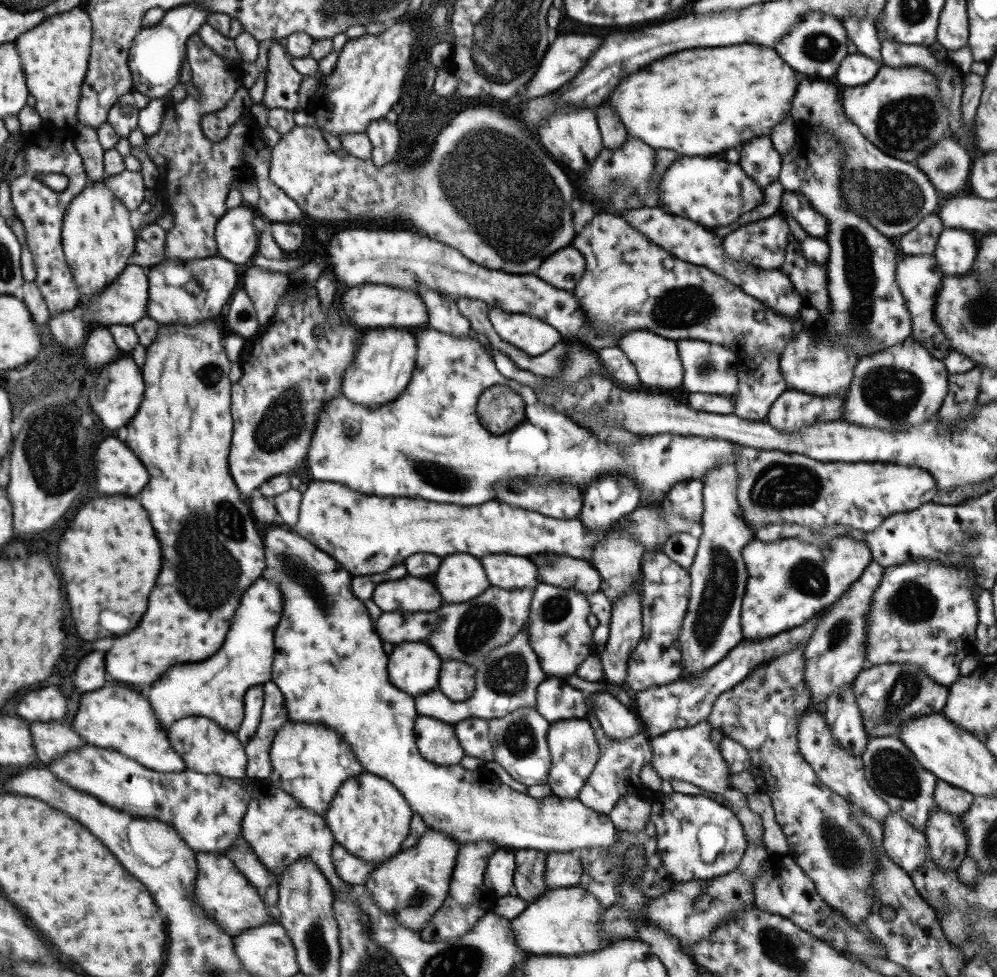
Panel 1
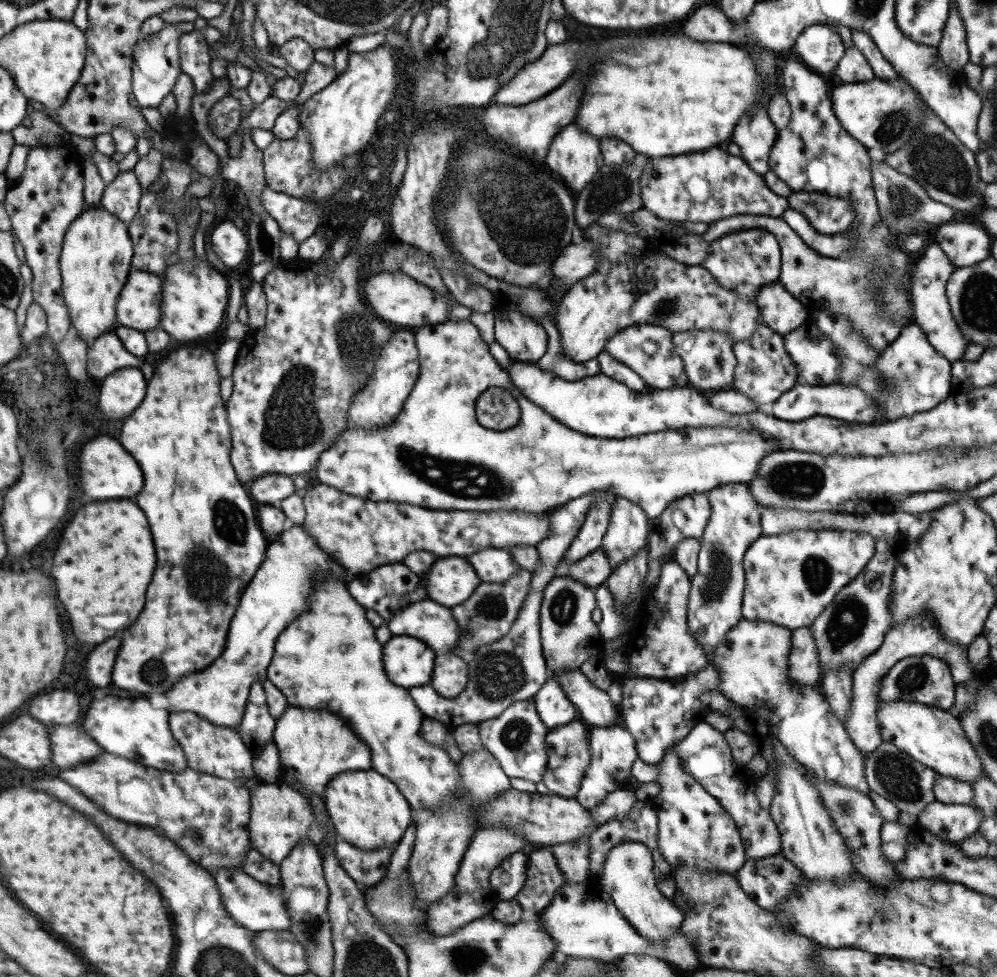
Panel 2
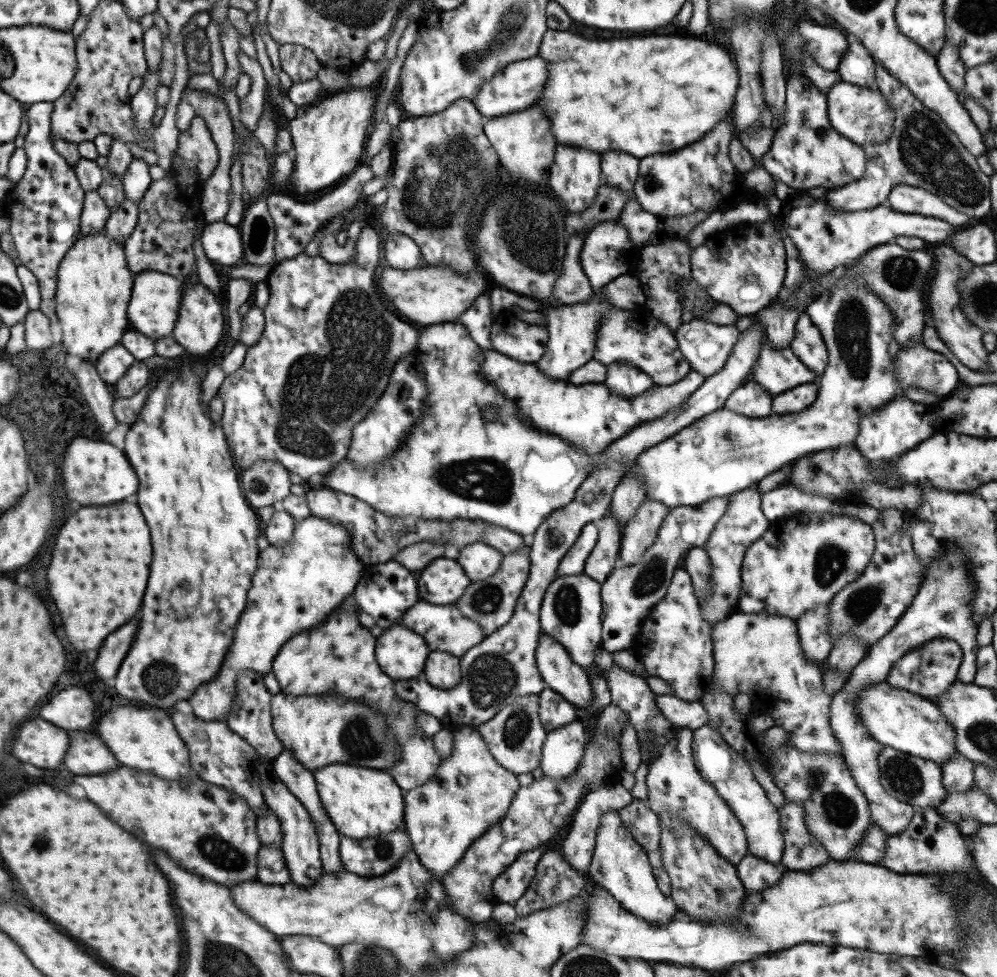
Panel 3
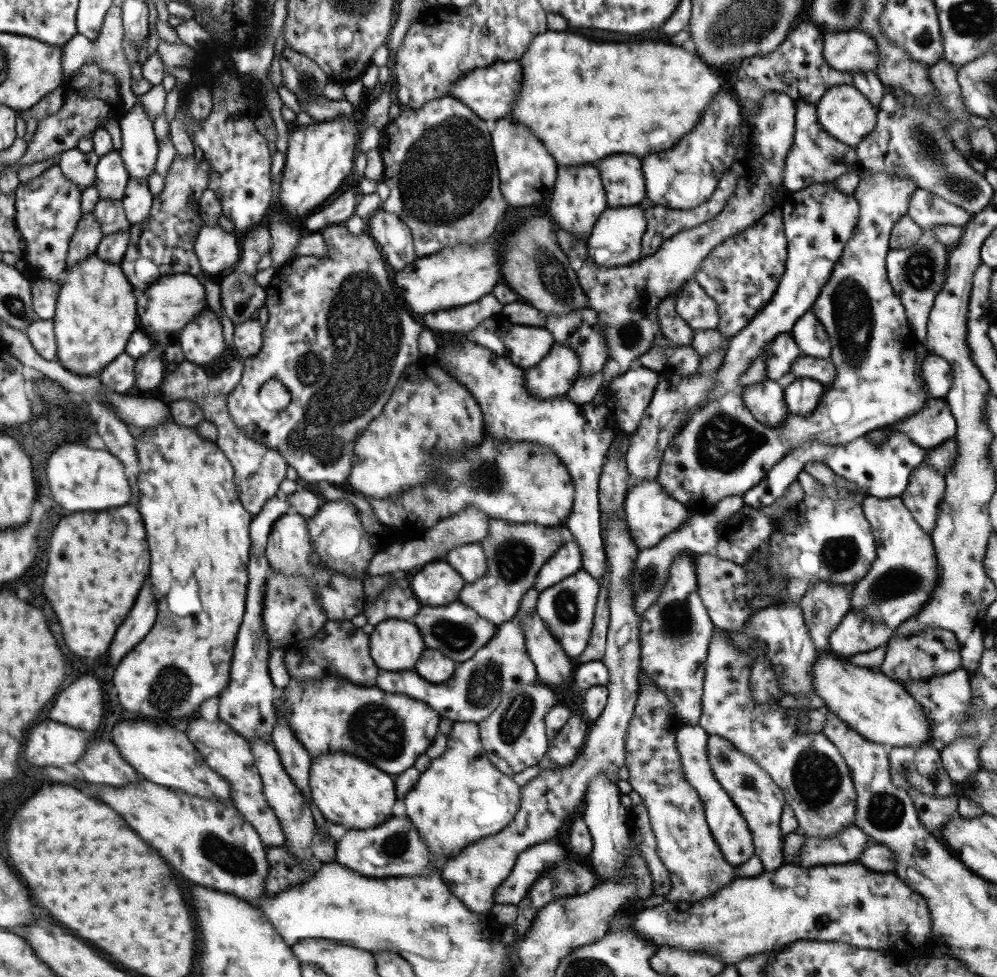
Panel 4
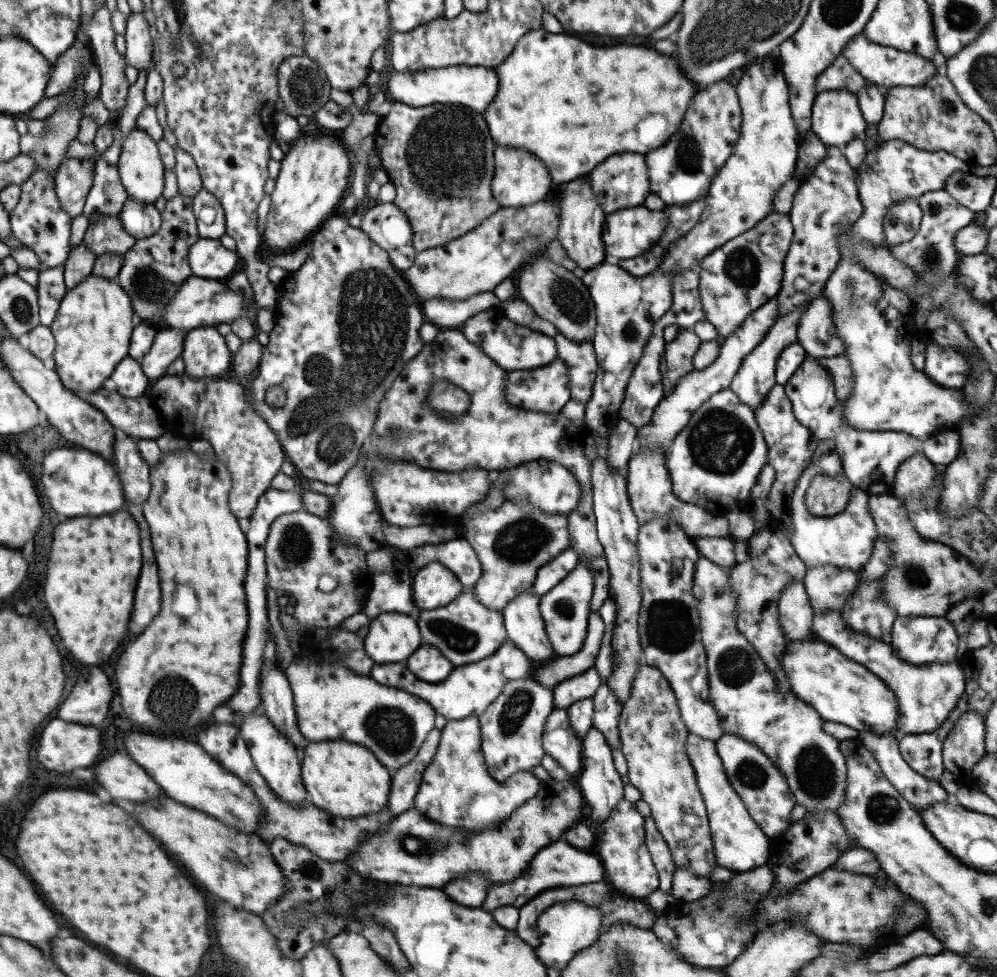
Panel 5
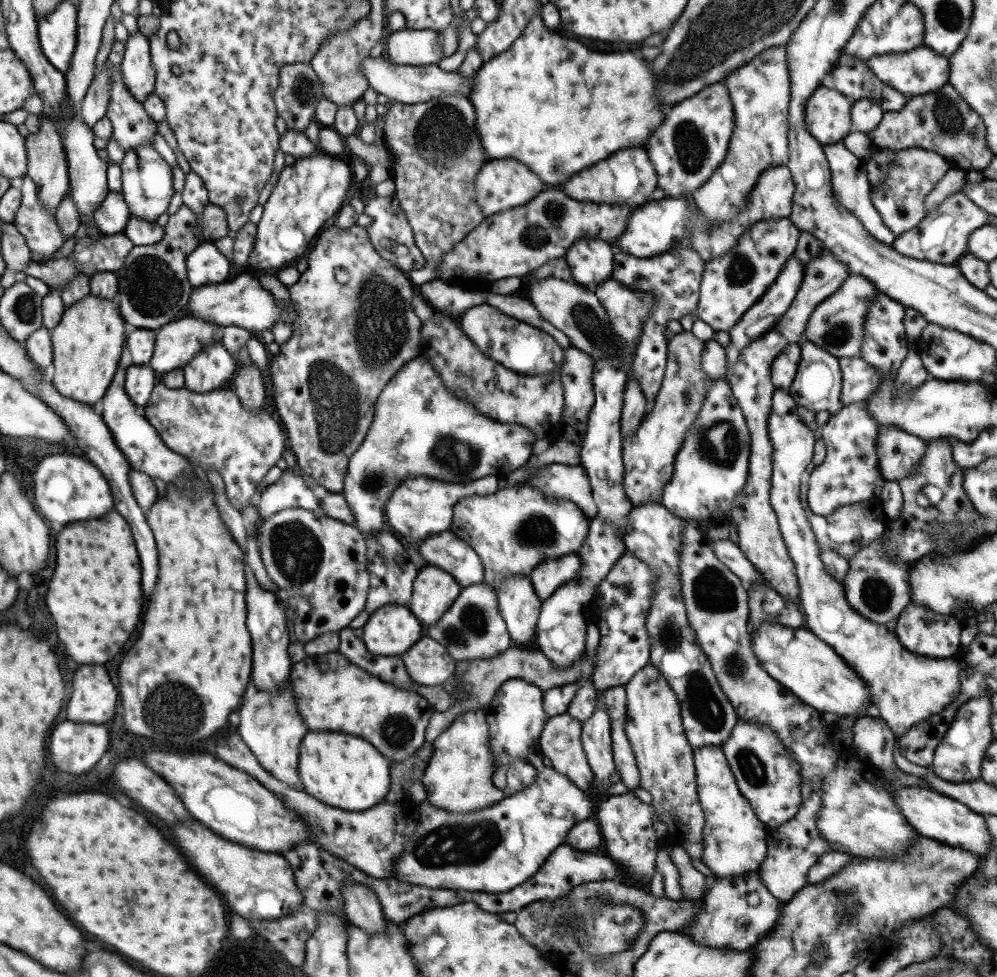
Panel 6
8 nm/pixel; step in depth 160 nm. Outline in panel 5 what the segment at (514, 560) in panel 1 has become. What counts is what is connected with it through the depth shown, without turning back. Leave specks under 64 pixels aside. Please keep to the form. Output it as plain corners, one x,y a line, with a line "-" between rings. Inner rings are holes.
455,538
438,543
434,560
449,568
463,587
472,587
481,575
480,562
465,539

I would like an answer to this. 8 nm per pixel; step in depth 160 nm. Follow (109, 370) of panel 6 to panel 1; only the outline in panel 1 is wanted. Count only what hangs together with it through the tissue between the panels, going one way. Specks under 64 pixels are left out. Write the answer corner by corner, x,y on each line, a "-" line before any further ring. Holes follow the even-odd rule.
97,181
83,187
71,198
62,218
60,243
67,266
78,286
79,302
89,302
103,287
112,283
127,266
125,260
134,249
135,231
129,223
128,208
114,197
104,181

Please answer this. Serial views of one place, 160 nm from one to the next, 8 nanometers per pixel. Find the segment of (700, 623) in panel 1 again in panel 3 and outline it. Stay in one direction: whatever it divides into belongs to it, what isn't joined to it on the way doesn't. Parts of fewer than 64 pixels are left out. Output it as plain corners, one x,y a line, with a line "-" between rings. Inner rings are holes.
756,486
725,496
727,510
715,523
709,538
702,549
707,553
711,565
711,582
708,596
700,603
701,618
712,627
716,622
725,620
731,612
736,611
740,593
740,571
746,548
755,543
772,525
760,510
760,492

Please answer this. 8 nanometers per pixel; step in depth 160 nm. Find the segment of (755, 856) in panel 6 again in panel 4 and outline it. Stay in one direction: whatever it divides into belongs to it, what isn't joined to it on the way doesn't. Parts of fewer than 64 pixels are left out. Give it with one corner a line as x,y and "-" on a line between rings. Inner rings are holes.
685,724
677,729
675,748
680,758
684,779
695,790
698,799
702,802
704,819
715,844
717,844
722,857
735,867
749,860
754,854
751,833
737,807
713,776
706,753
707,737
708,734
699,725

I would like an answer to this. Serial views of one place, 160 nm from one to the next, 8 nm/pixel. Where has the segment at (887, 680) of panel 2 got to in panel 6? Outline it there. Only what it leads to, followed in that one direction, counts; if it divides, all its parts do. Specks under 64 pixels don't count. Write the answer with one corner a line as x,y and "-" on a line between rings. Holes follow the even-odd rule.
910,602
894,621
894,635
900,641
901,646
913,654
935,659
947,659
952,658
961,647
959,632
961,632
962,620
955,616
939,614

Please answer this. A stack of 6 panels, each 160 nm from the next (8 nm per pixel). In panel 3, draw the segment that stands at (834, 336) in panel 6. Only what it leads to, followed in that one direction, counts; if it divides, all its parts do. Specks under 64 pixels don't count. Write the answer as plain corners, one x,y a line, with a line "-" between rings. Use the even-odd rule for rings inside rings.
801,312
795,321
794,335
788,347
809,370
814,372
816,382
828,363
828,352
818,327
804,312

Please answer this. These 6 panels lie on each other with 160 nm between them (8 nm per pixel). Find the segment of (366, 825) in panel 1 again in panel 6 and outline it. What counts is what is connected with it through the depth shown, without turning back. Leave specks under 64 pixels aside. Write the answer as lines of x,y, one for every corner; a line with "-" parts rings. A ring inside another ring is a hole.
307,732
301,740
299,746
299,780
301,780
301,790
313,796
315,800
333,806
333,808
343,808
349,812
364,811
377,804
390,787
390,774
387,772
390,768
387,760
365,740
357,736
345,736
345,734
333,734
333,732

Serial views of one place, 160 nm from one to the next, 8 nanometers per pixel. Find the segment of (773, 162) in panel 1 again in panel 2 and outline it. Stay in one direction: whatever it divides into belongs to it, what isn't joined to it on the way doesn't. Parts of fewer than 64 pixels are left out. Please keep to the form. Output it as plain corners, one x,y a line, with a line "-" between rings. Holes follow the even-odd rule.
765,110
745,114
731,134
733,142
739,147
740,157
753,172
760,175
769,170
769,151
778,133
769,120

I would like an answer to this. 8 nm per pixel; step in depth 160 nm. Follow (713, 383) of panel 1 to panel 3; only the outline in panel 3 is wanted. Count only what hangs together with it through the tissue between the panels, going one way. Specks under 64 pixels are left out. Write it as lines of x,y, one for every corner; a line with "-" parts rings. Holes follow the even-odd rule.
703,319
681,323
673,332
690,370
704,378
721,370
739,334
734,324
718,325

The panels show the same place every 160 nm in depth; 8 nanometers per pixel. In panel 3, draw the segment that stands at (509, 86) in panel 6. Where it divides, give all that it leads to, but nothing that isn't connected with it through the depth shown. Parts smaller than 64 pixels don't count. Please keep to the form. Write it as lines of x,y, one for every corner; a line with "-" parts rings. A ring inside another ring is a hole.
548,29
539,45
539,56
547,60
547,84
539,98
539,106
547,114
556,144
587,148
595,152
621,150
643,158
669,153
697,138
703,138
733,108
737,90
737,66
717,44
685,36
647,36
591,42
569,32

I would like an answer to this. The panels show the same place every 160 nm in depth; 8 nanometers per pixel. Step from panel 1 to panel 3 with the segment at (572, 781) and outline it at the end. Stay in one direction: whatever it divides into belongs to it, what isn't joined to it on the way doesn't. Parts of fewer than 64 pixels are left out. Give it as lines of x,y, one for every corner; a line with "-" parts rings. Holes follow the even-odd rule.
571,721
546,733
539,763
542,776
551,780
571,776
580,766
587,739
585,728
579,721

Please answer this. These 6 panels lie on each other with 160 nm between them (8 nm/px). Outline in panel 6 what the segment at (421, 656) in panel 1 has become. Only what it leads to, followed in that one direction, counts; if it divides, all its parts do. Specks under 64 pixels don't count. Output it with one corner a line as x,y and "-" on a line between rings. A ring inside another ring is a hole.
385,604
368,615
361,627
365,649
375,656
403,654
421,638
421,624
403,606

